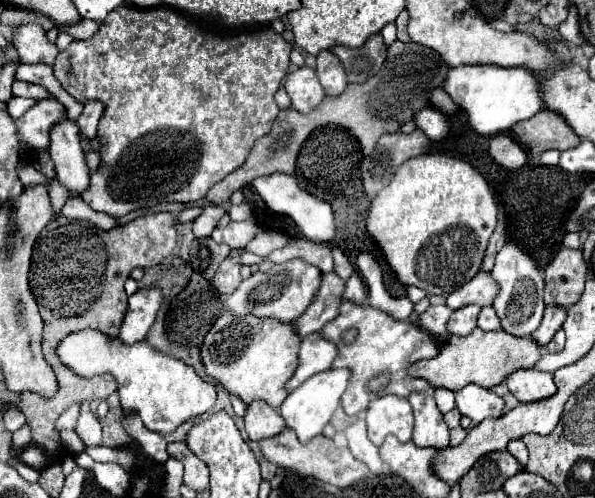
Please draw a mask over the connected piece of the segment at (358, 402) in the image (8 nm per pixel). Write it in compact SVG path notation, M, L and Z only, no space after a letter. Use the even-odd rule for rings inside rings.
M344 300L338 318L328 322L320 330L320 334L326 340L334 342L338 348L332 368L350 370L350 382L342 396L342 408L348 416L366 410L374 398L380 398L384 394L396 394L406 398L412 392L428 390L428 382L408 376L406 370L418 360L434 358L438 354L438 348L426 332L412 326L410 322L400 322L372 306L360 306Z

